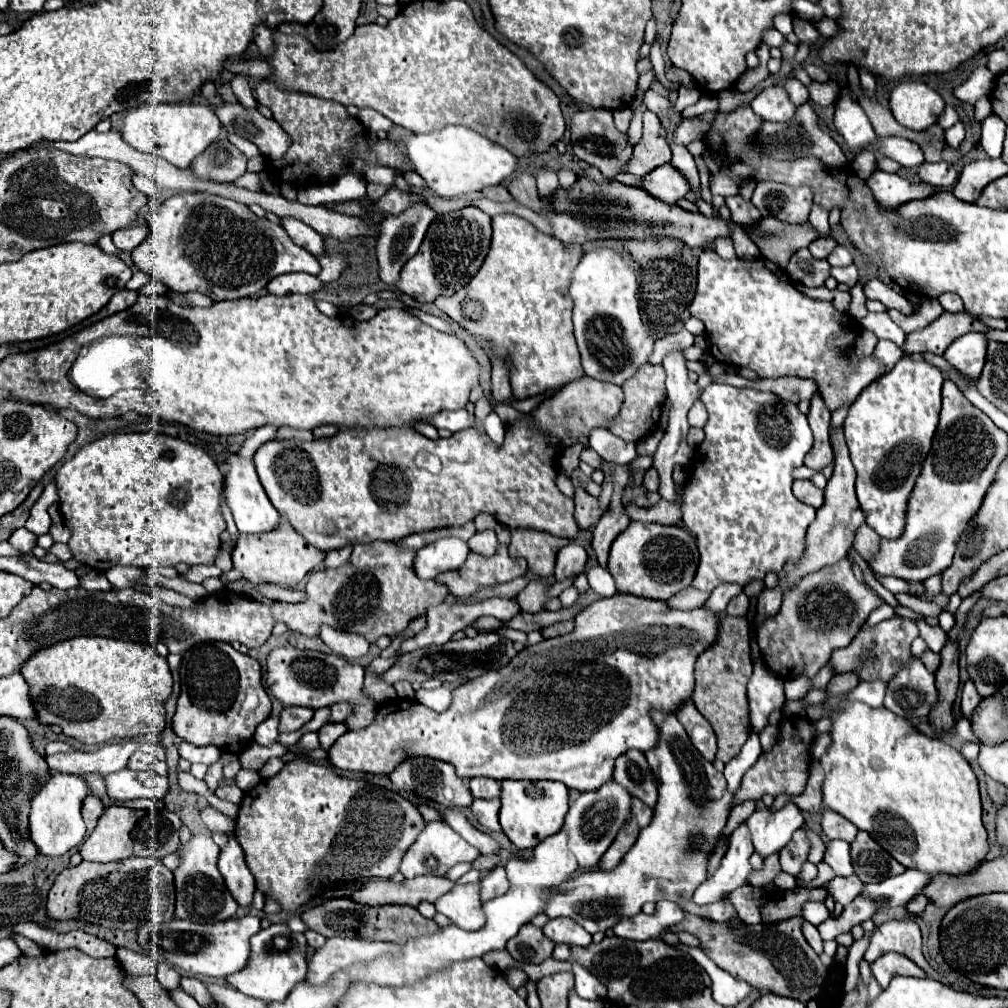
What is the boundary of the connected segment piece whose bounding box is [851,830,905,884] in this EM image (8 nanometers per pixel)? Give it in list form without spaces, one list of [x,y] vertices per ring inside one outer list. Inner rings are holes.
[[[859,830],[855,840],[851,842],[851,862],[855,874],[861,882],[881,882],[883,878],[897,876],[905,872],[905,868],[891,858],[867,832]]]

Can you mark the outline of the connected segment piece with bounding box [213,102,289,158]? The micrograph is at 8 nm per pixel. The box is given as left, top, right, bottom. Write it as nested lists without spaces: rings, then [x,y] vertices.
[[[223,102],[213,106],[213,112],[227,128],[229,134],[237,134],[253,142],[265,158],[283,158],[289,148],[289,138],[283,128],[253,108],[245,108],[239,102]]]

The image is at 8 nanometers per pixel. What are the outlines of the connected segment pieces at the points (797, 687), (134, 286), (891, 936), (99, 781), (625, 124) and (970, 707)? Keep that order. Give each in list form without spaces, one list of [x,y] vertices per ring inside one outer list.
[[[797,678],[797,680],[787,680],[785,682],[785,696],[787,698],[803,698],[809,692],[809,678]]]
[[[135,270],[135,272],[133,272],[133,278],[127,282],[127,286],[125,286],[125,288],[127,288],[127,290],[135,290],[135,292],[139,292],[139,290],[149,282],[149,280],[151,280],[151,278],[149,278],[147,274],[143,274],[143,272]]]
[[[891,920],[891,922],[885,922],[879,928],[875,928],[875,932],[871,936],[871,944],[863,958],[869,964],[873,964],[879,956],[883,956],[887,952],[899,952],[899,954],[907,956],[919,968],[923,968],[927,972],[927,976],[941,980],[943,984],[949,986],[949,982],[945,978],[941,978],[939,972],[933,970],[929,966],[929,962],[925,960],[923,952],[921,952],[921,932],[913,920],[903,920],[903,922]]]
[[[86,774],[84,778],[90,784],[95,793],[107,798],[111,805],[118,805],[117,800],[113,800],[108,796],[105,786],[105,779],[103,777],[94,774]]]
[[[625,108],[623,110],[615,110],[613,111],[613,118],[616,128],[620,132],[626,133],[629,129],[632,119],[632,111],[629,108]]]
[[[969,678],[969,680],[963,684],[963,692],[961,692],[961,708],[963,708],[963,714],[965,714],[967,718],[969,718],[971,712],[977,708],[979,700],[981,700],[981,696],[977,694],[973,680]]]

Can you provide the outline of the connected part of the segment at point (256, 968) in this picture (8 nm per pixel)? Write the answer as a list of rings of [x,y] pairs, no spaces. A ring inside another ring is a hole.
[[[273,924],[253,934],[249,944],[251,944],[251,956],[247,966],[235,974],[225,976],[225,982],[251,998],[259,996],[259,1000],[265,1000],[265,1002],[283,1002],[287,994],[293,990],[293,986],[305,980],[305,974],[307,974],[305,936],[291,932],[285,924]]]

